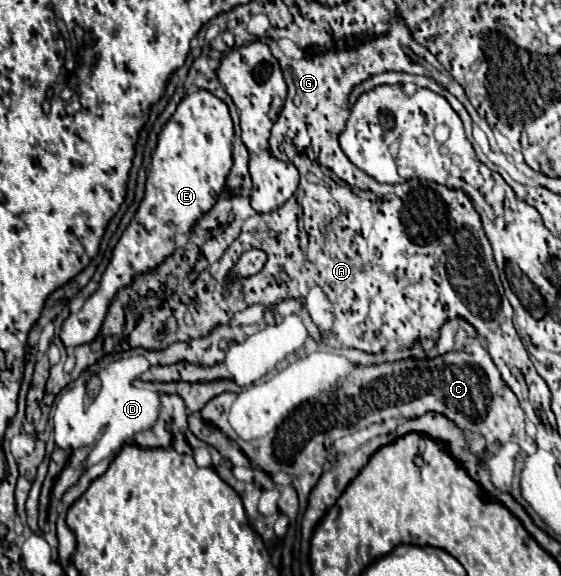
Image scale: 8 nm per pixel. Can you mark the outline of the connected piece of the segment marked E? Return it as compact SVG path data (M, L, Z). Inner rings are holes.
M198 89L178 103L174 115L158 135L144 199L116 243L100 287L86 299L78 313L70 313L60 329L60 339L66 347L90 343L100 331L108 303L114 299L118 289L130 285L134 275L150 271L166 259L174 251L174 235L190 233L196 219L200 219L216 203L232 167L232 139L234 125L222 99L206 89Z

